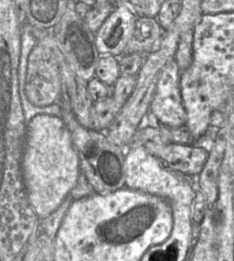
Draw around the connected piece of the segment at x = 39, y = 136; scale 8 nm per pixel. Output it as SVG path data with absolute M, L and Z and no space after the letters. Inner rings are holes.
M36 115L27 124L22 174L27 197L39 219L48 217L60 206L76 185L80 172L80 158L63 120Z

